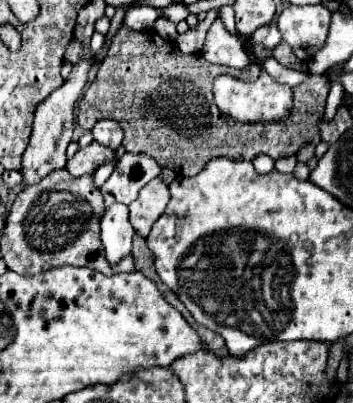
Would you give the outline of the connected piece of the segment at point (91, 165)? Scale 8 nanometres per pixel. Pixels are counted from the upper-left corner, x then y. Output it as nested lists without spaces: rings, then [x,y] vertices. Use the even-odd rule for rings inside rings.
[[[92,142],[90,146],[80,148],[72,158],[68,158],[66,170],[68,170],[74,178],[84,176],[84,174],[94,174],[96,168],[98,168],[104,160],[108,160],[108,158],[114,158],[114,150],[104,148],[104,146],[98,144],[98,142]]]

